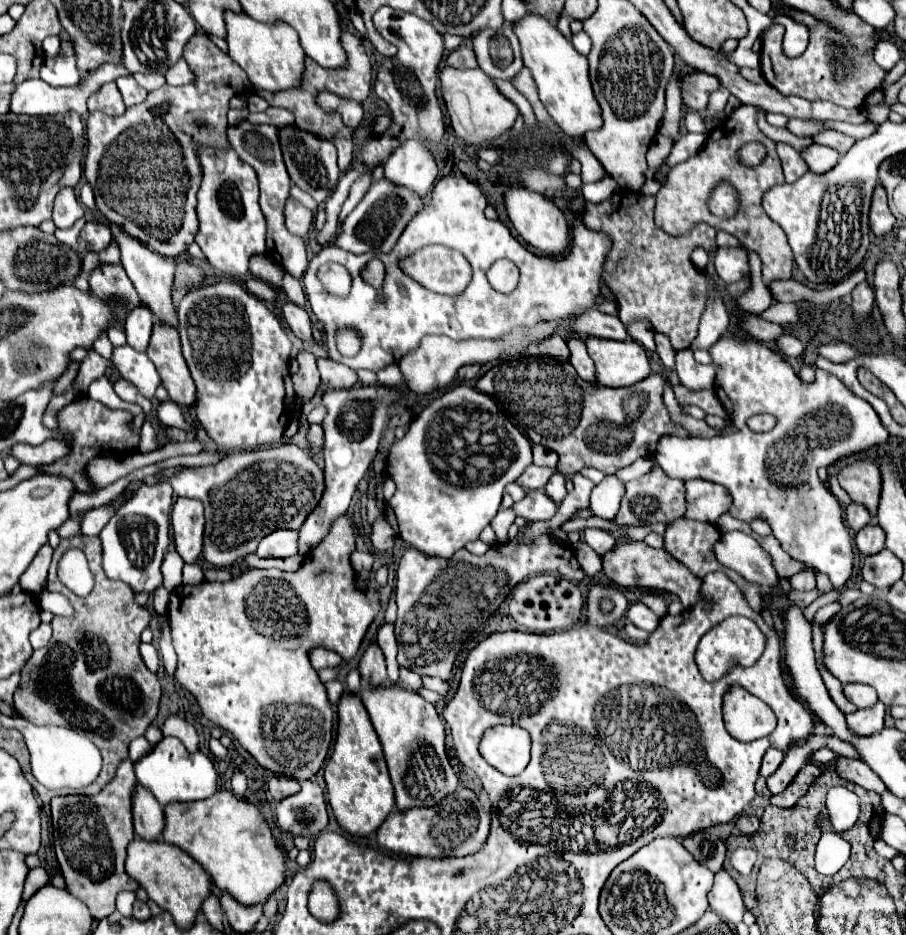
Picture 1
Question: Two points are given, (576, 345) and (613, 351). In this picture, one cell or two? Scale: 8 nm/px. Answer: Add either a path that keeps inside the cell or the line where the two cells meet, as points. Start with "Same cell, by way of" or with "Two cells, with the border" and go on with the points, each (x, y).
Two cells, with the border (583, 338), (588, 354), (590, 355), (590, 358), (592, 358), (592, 360), (594, 361), (597, 383)

